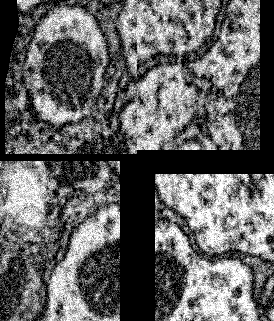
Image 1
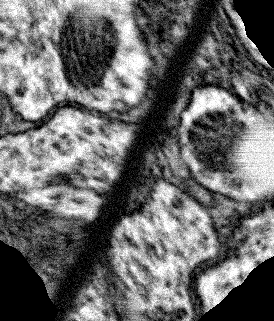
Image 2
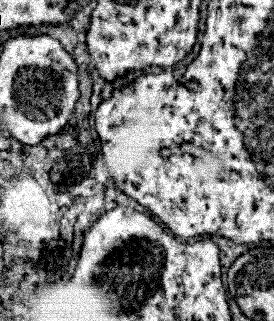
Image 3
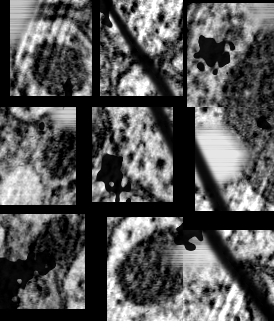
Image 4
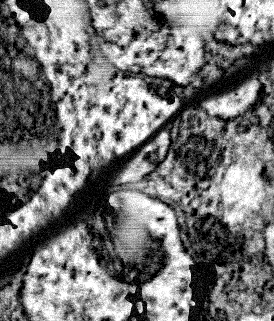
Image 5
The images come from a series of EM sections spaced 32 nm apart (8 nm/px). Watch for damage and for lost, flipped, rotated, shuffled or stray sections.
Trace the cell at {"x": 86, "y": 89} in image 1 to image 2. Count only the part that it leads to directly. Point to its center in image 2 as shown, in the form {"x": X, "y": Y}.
{"x": 230, "y": 148}

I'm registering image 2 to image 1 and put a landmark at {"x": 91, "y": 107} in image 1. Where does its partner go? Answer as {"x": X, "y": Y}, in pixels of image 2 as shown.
{"x": 179, "y": 137}

